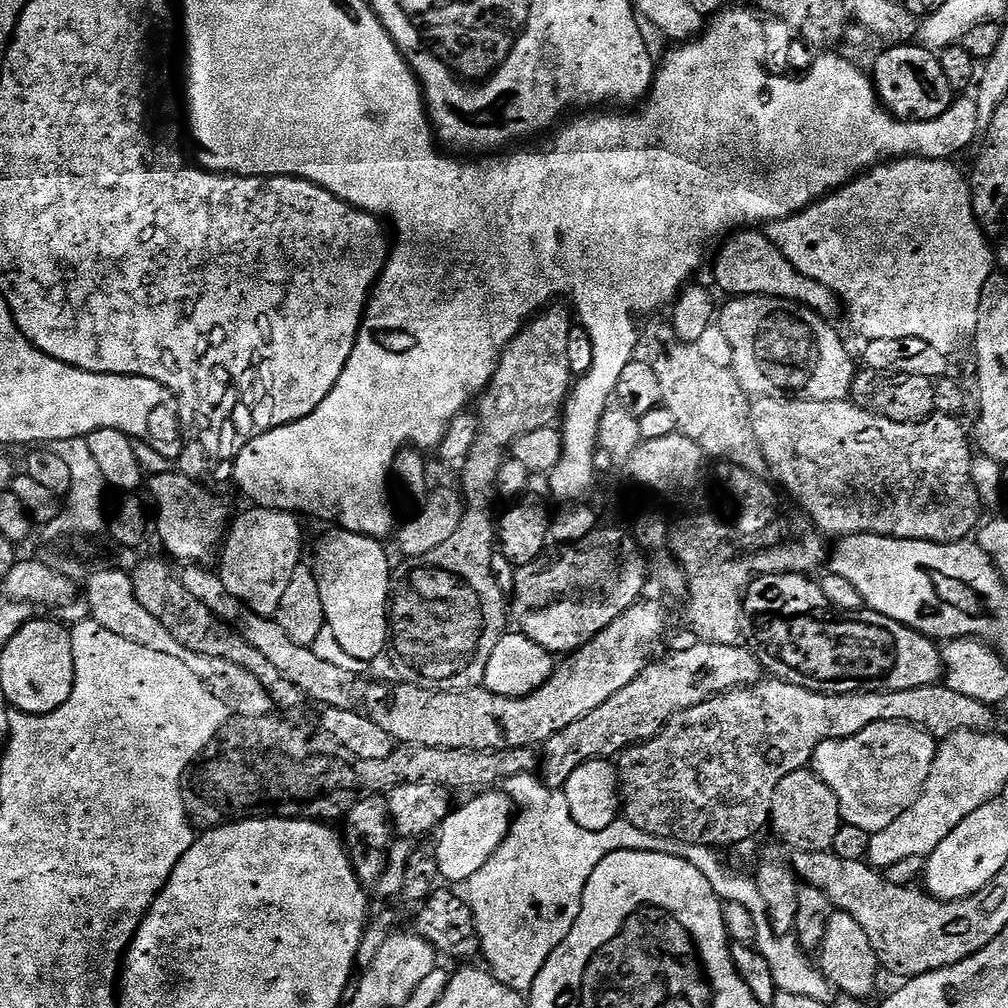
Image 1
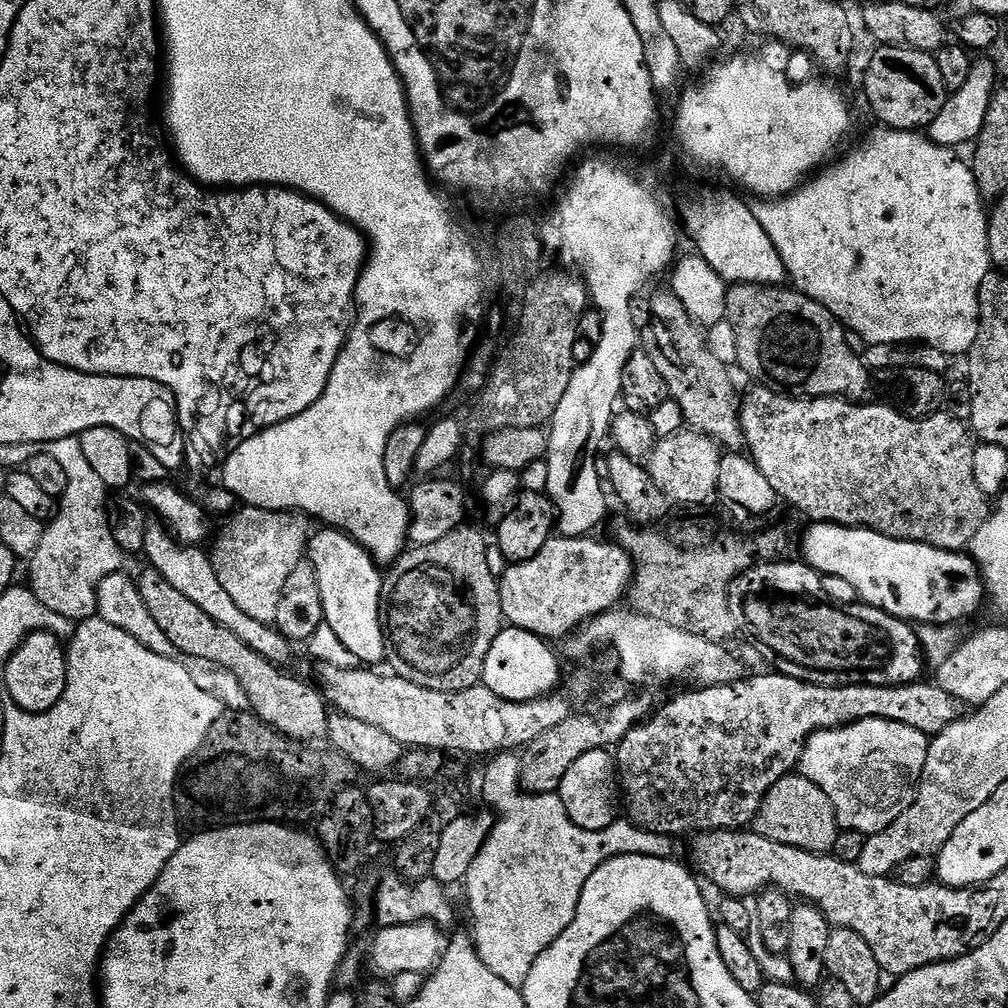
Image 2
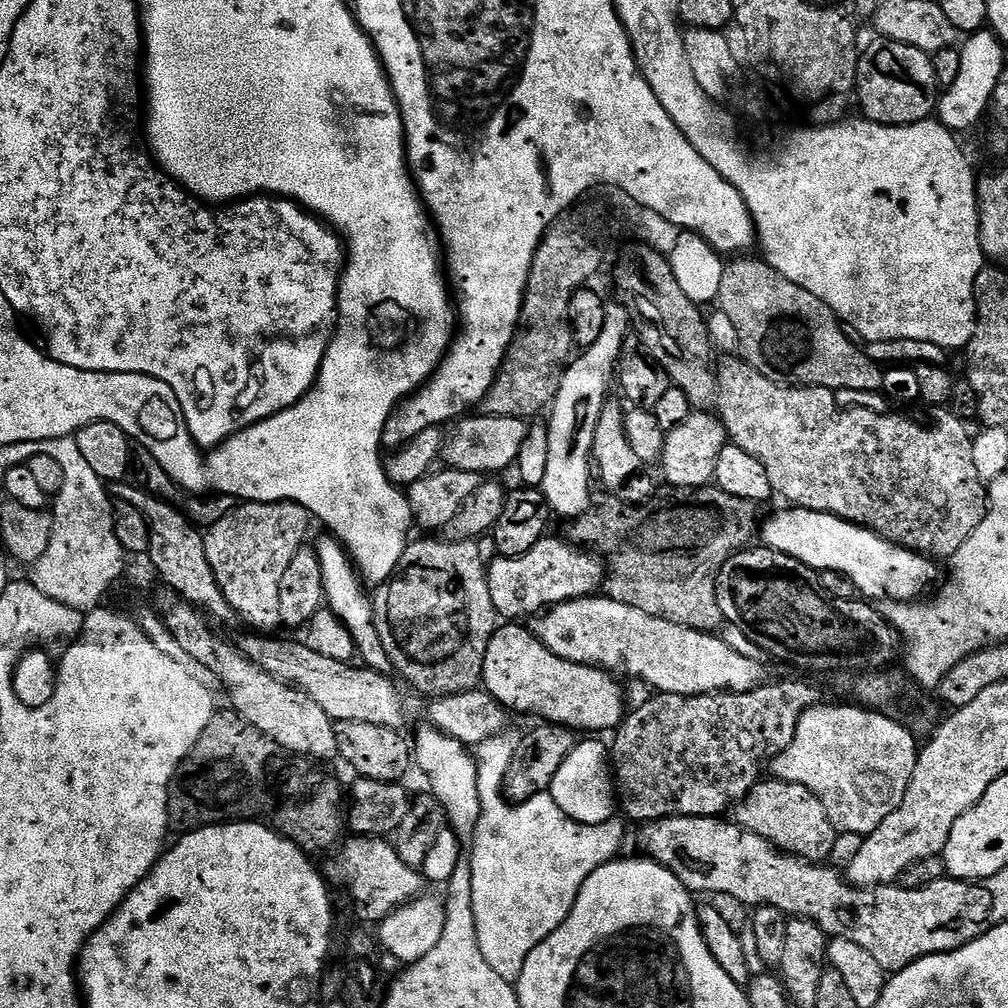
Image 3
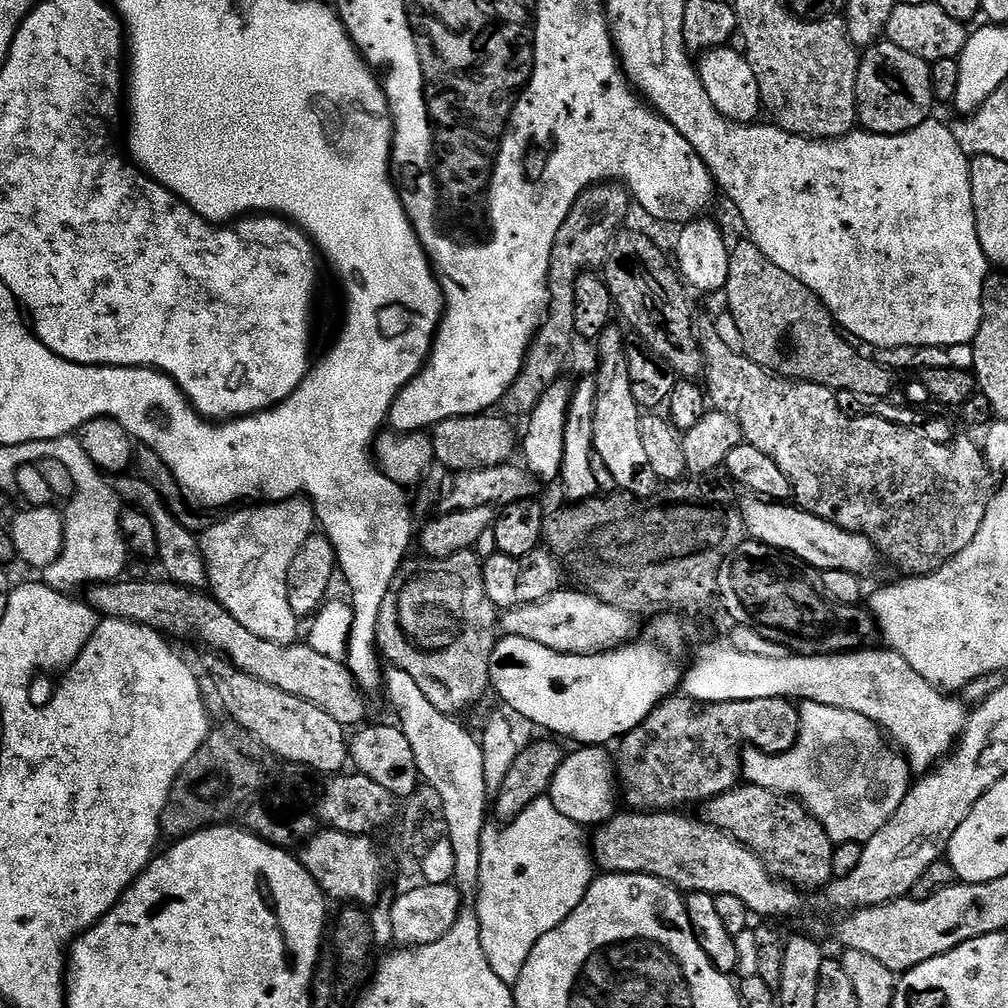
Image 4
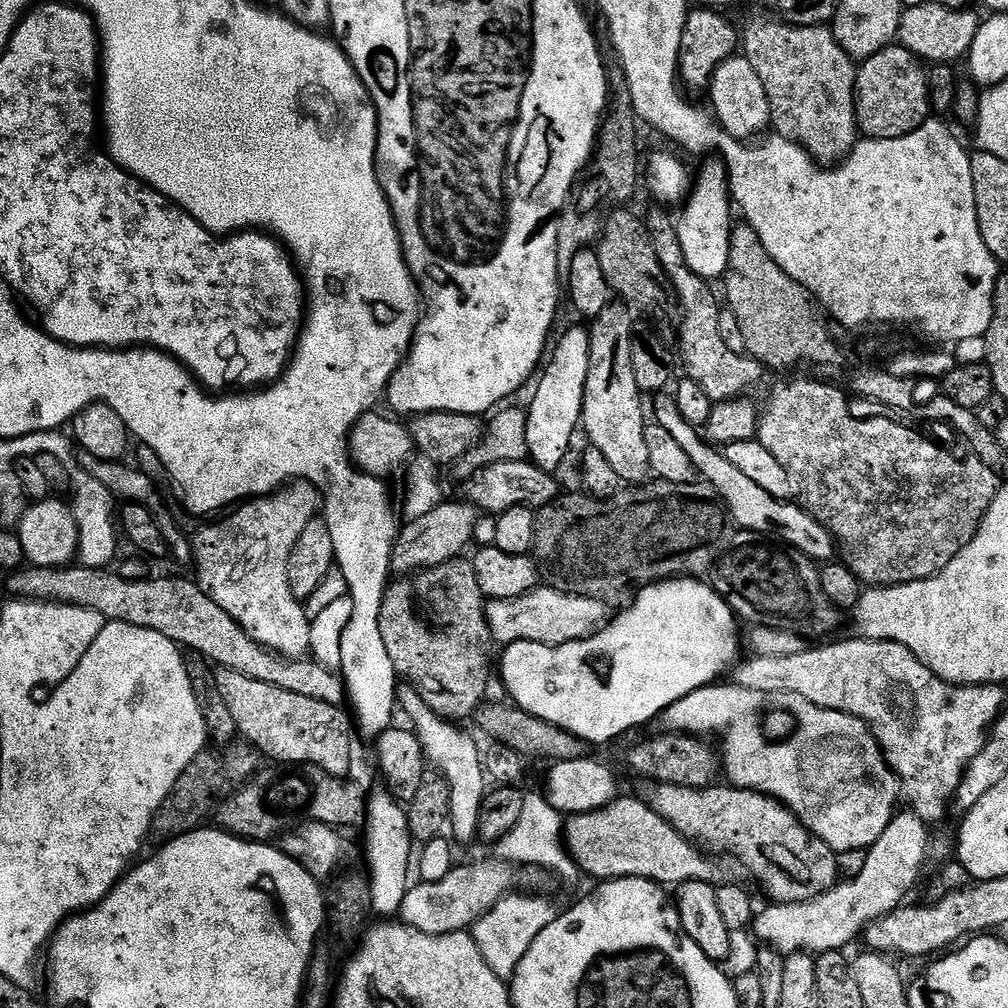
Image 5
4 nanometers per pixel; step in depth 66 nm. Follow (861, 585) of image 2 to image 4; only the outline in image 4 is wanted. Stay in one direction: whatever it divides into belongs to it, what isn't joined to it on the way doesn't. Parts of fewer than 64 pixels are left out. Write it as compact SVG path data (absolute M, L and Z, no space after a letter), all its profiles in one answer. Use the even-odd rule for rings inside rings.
M748 498L742 504L744 531L751 539L776 548L780 552L790 552L812 568L841 568L857 574L865 574L878 561L878 553L868 539L859 534L847 532L829 520L818 518L799 506L788 502L769 502L763 498Z

